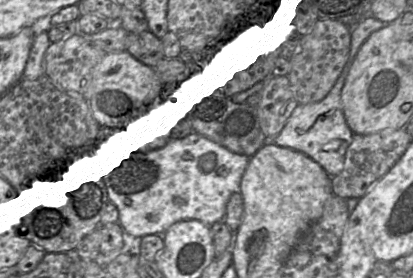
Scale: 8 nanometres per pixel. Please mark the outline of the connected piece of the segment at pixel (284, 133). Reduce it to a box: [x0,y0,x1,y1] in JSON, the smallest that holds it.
[271,17,389,178]

